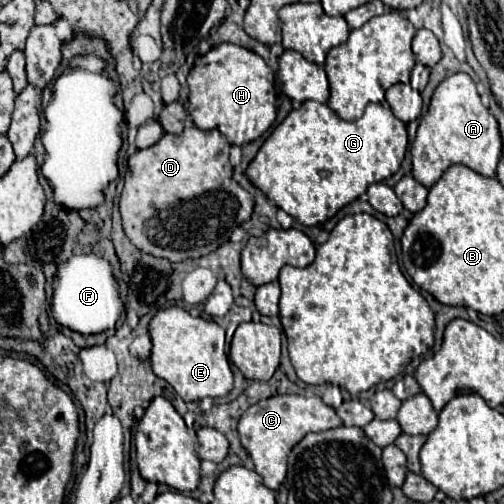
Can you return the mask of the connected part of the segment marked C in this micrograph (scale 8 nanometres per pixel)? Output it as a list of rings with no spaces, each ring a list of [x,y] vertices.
[[[283,394],[283,396],[271,396],[265,400],[259,400],[251,408],[243,412],[237,424],[237,432],[241,438],[243,448],[249,452],[255,464],[255,472],[261,474],[263,482],[277,490],[287,474],[287,454],[291,448],[309,432],[323,432],[331,428],[339,428],[343,420],[337,416],[337,412],[323,404],[319,396],[297,396],[297,394]]]

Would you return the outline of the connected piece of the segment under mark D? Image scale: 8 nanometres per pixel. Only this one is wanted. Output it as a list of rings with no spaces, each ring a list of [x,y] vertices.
[[[187,126],[181,134],[163,134],[157,144],[137,150],[129,158],[129,172],[125,174],[125,188],[119,200],[127,238],[141,252],[167,258],[171,262],[201,258],[217,250],[229,240],[237,226],[251,218],[253,206],[253,196],[233,180],[227,138],[219,130],[199,130],[197,126]]]

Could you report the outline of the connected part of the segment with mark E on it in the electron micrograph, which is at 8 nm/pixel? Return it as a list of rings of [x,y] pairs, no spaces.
[[[171,306],[153,316],[149,322],[149,334],[153,342],[149,358],[153,372],[167,380],[185,402],[207,396],[219,398],[231,392],[233,374],[229,368],[228,354],[225,354],[225,330],[219,324],[201,316],[191,316],[185,308]]]

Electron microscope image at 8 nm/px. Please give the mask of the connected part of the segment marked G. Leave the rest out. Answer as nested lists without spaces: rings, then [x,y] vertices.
[[[307,100],[275,126],[245,170],[247,178],[303,226],[333,218],[369,184],[393,176],[407,152],[407,128],[391,108],[369,104],[359,120],[341,120],[327,104]]]

